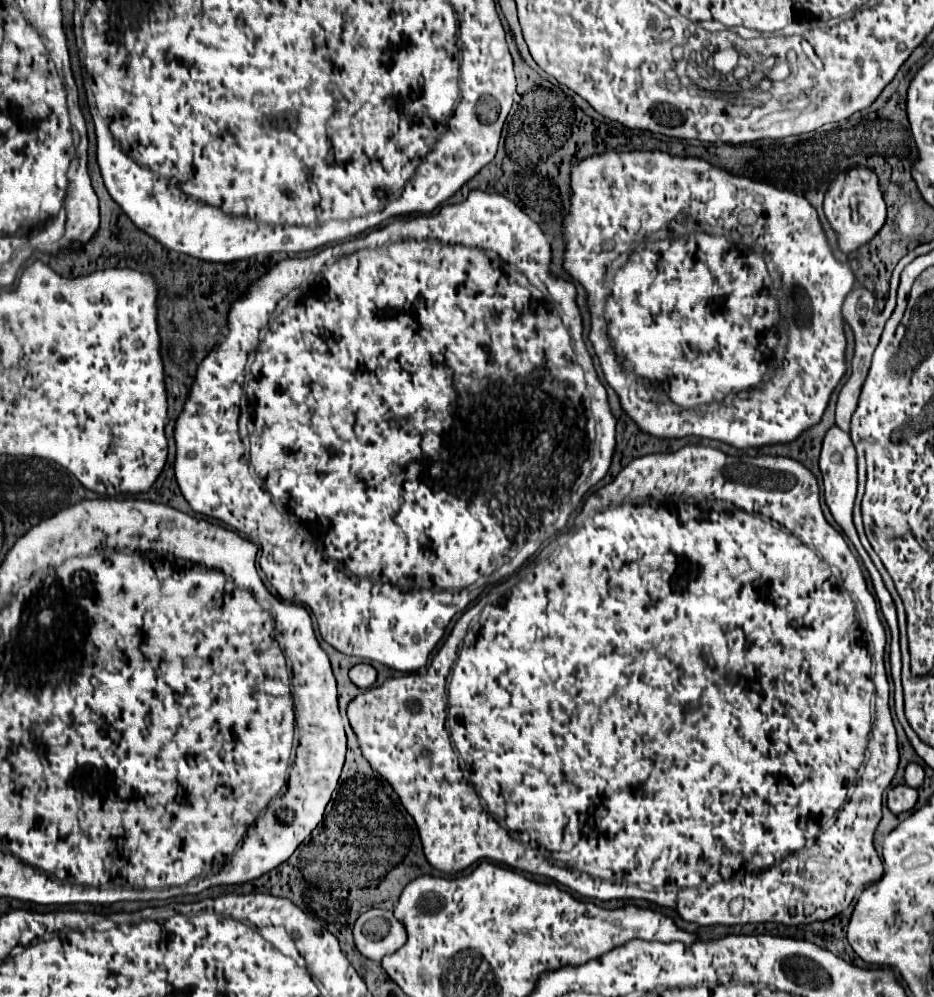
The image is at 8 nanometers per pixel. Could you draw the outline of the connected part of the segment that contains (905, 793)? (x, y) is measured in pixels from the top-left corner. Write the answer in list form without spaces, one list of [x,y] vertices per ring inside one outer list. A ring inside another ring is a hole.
[[[899,784],[891,788],[891,792],[887,794],[887,806],[893,814],[909,812],[915,806],[915,802],[917,802],[917,790],[907,784]]]

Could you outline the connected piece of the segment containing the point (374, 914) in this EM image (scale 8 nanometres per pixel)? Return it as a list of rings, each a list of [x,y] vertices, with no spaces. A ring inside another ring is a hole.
[[[371,908],[361,914],[353,926],[353,938],[357,950],[369,960],[381,960],[387,954],[399,950],[407,936],[401,922],[391,910]]]

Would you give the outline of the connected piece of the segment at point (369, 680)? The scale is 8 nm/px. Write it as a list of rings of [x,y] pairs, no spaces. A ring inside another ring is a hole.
[[[359,664],[359,666],[351,668],[349,676],[351,676],[353,684],[357,684],[361,690],[373,688],[373,684],[375,684],[375,680],[377,680],[377,672],[375,672],[375,668],[369,666],[369,664]]]

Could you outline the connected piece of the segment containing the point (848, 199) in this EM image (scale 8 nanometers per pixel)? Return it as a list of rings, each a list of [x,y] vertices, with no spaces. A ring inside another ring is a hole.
[[[849,168],[843,178],[835,178],[823,202],[823,212],[837,234],[837,244],[843,254],[851,254],[867,244],[885,224],[885,202],[879,190],[877,176],[867,168]]]

